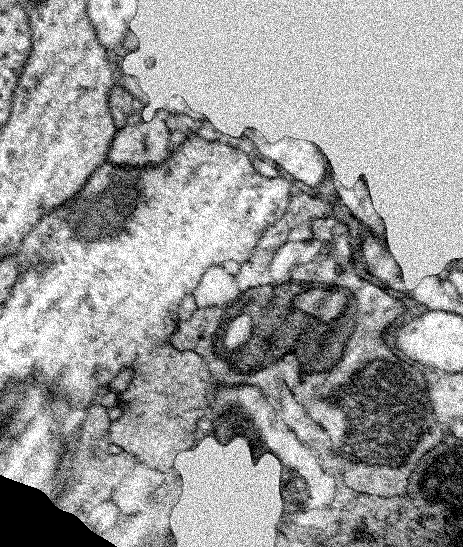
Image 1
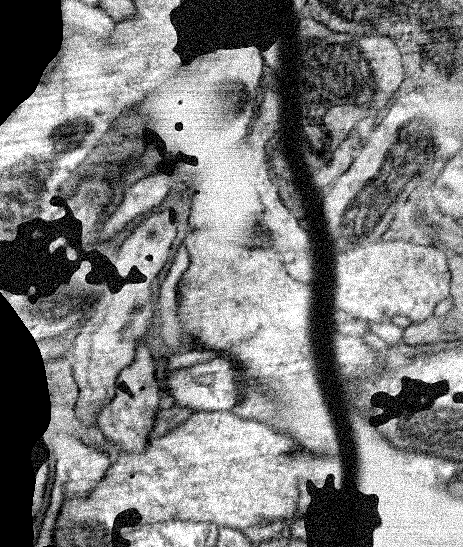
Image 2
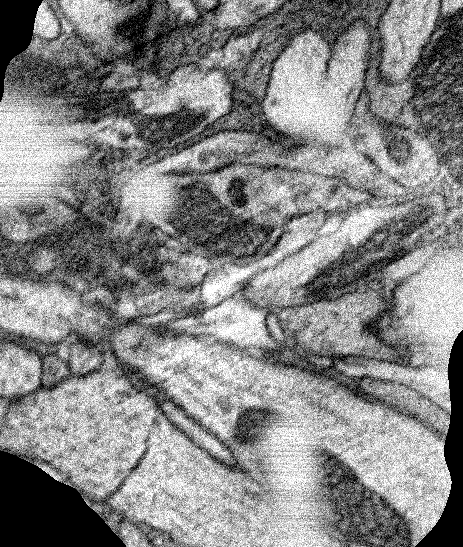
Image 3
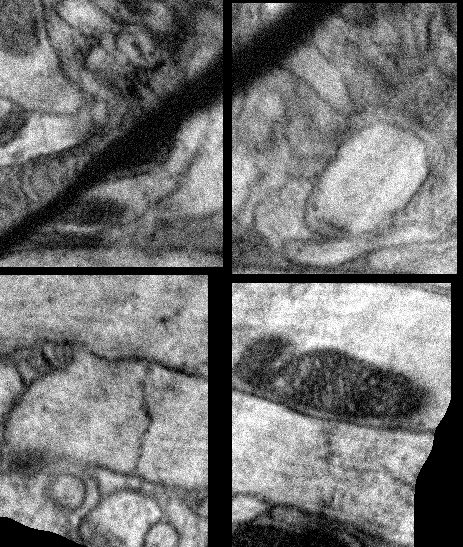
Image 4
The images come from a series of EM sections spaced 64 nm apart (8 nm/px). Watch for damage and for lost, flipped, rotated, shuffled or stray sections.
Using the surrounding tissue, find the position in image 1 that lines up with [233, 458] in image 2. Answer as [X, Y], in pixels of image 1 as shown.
[57, 164]

